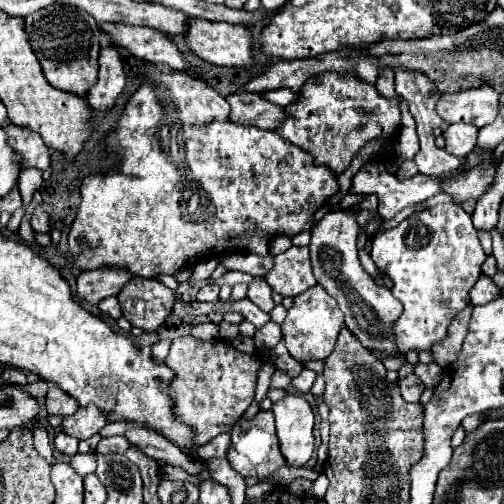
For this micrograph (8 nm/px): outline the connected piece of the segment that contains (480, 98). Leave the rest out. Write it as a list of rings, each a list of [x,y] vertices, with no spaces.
[[[489,87],[469,89],[465,93],[441,93],[437,113],[447,123],[471,123],[483,127],[499,113],[499,95]]]

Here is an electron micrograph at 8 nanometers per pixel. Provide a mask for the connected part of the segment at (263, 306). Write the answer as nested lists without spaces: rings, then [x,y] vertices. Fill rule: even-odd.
[[[255,277],[255,281],[249,285],[247,297],[249,297],[261,311],[269,313],[269,311],[275,307],[271,293],[273,293],[273,291],[271,291],[271,287],[267,285],[267,281],[261,279],[261,277]]]

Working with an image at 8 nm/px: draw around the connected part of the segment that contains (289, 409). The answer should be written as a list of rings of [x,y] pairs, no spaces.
[[[287,393],[271,407],[277,425],[277,439],[285,463],[303,467],[313,453],[313,411],[305,397]]]

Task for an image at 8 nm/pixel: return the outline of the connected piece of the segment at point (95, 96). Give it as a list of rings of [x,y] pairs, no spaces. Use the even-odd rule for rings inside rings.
[[[113,45],[105,47],[99,57],[99,81],[89,89],[87,103],[93,111],[109,111],[125,89],[127,75],[123,61]]]

